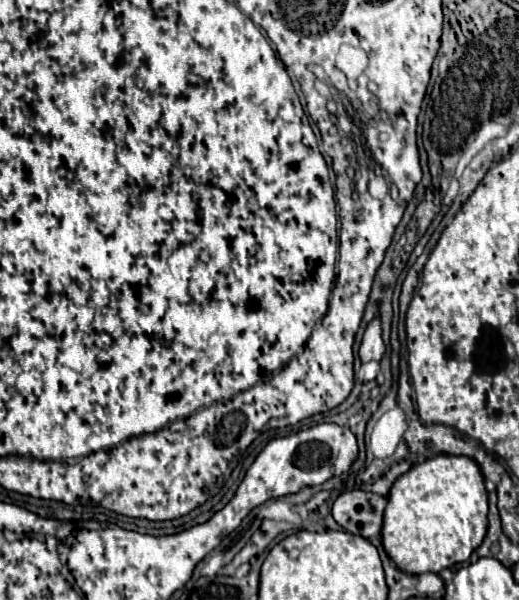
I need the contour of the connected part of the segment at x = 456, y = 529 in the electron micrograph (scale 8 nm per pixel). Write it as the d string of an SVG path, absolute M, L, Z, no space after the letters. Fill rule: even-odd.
M437 455L431 457L407 473L403 473L389 491L389 503L383 517L383 549L395 561L395 565L411 575L439 573L445 567L463 563L479 547L487 533L487 491L479 465L463 455Z

